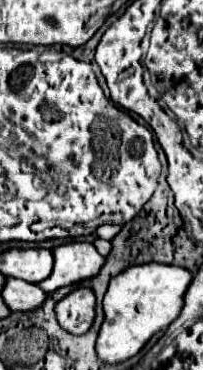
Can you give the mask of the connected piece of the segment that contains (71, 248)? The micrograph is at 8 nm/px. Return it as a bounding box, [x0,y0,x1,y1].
[37,242,103,292]

